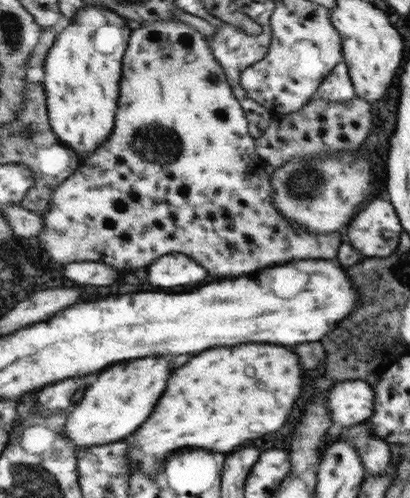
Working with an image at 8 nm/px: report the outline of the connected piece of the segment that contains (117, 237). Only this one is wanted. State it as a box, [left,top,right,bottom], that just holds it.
[38,19,344,276]

